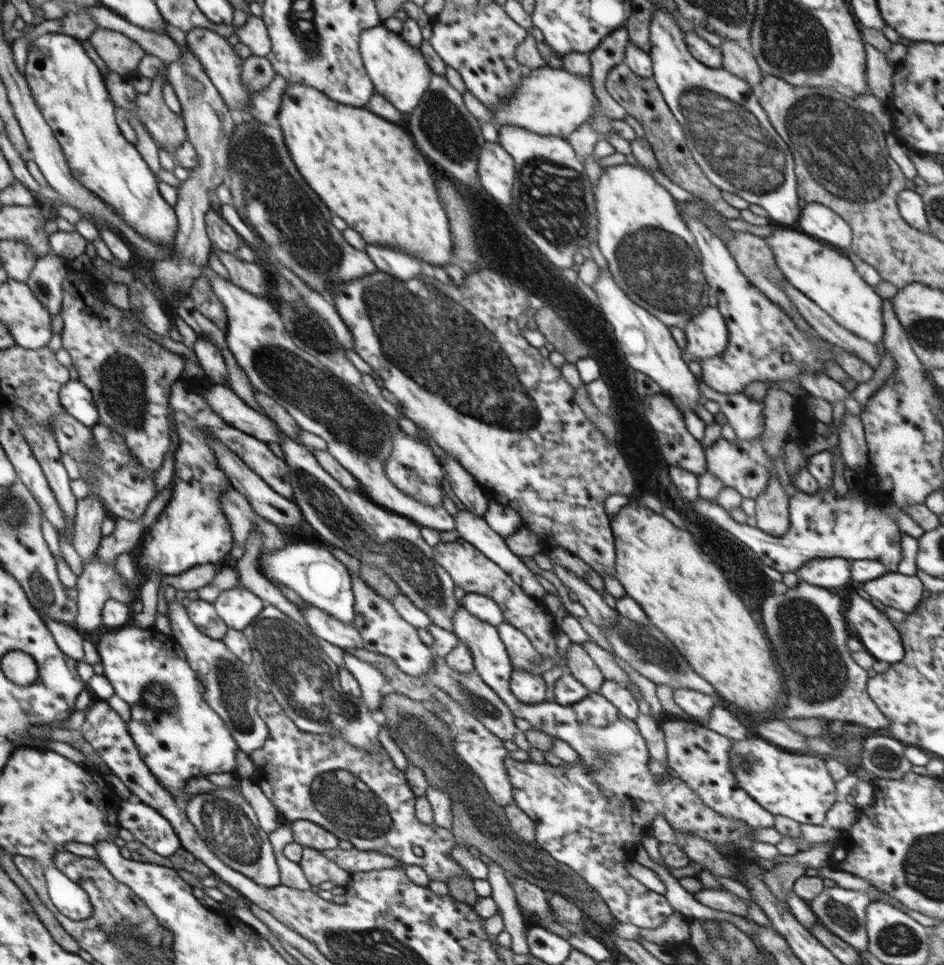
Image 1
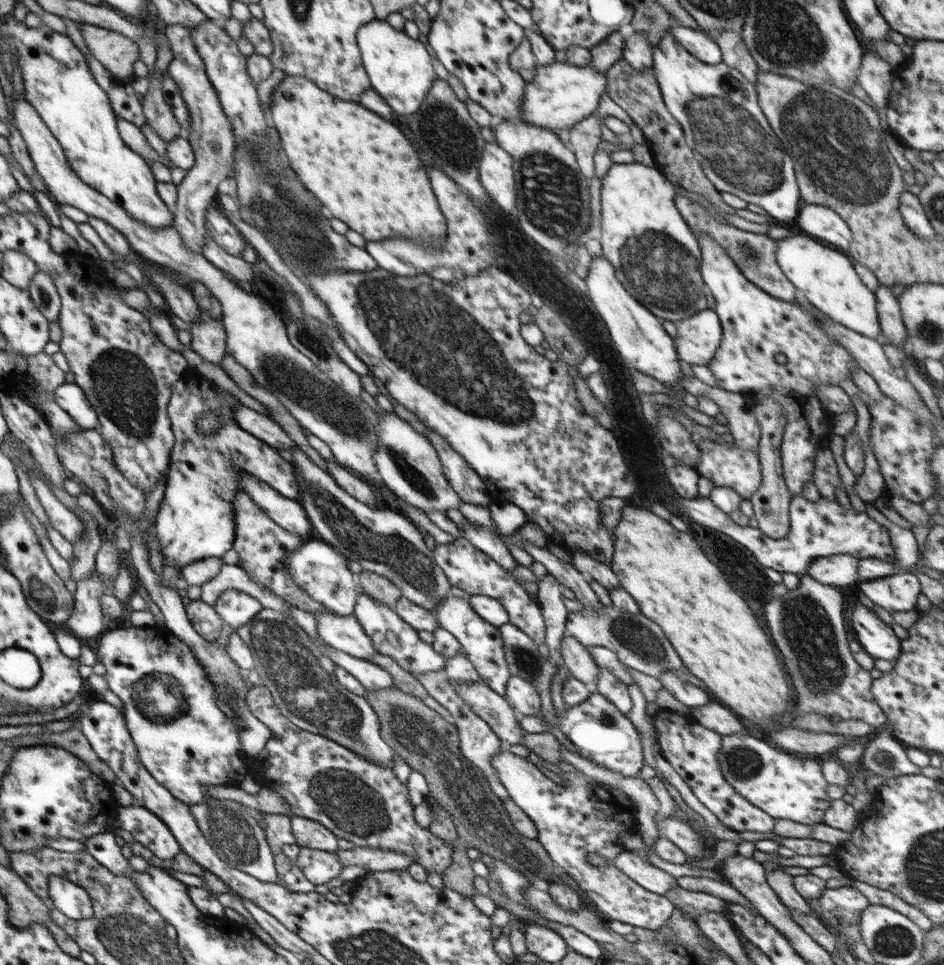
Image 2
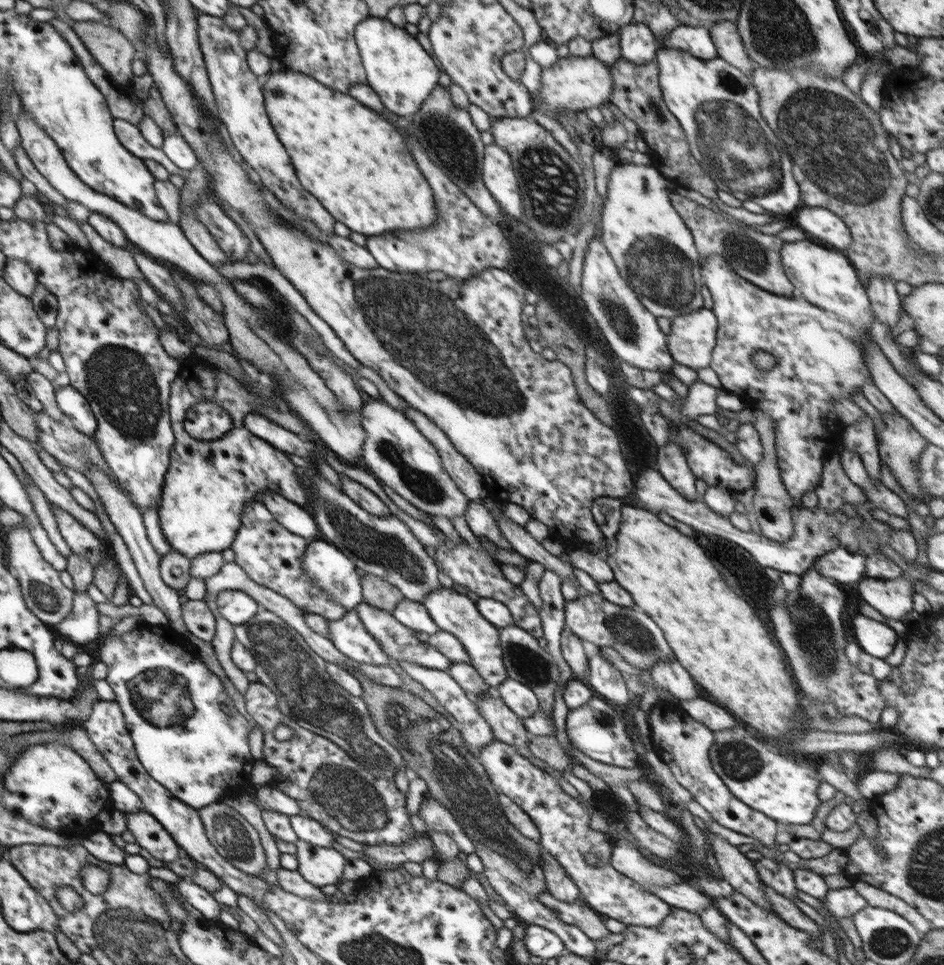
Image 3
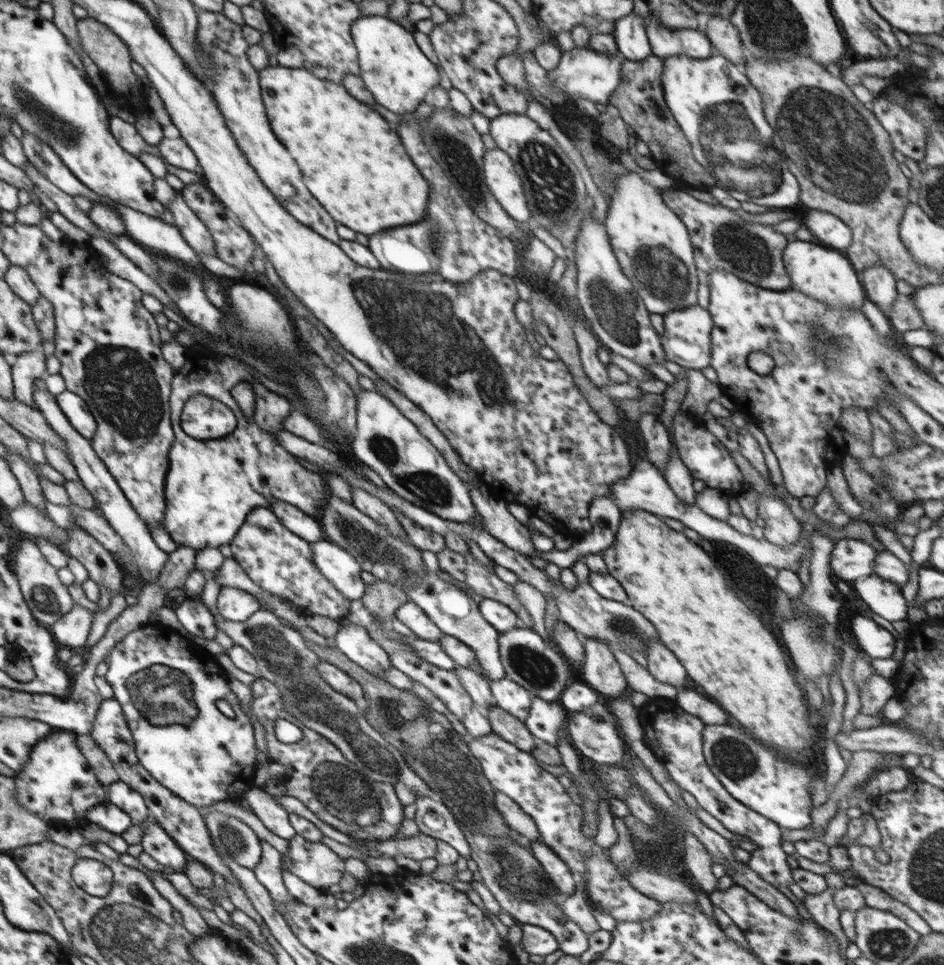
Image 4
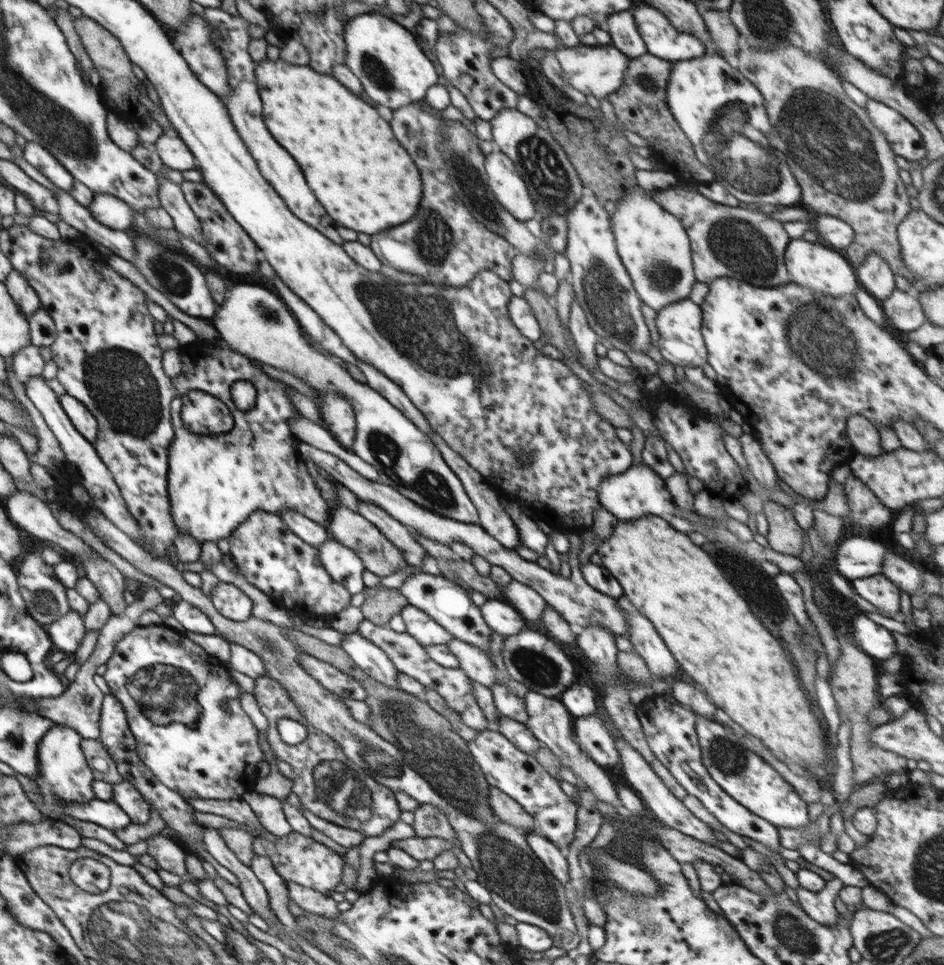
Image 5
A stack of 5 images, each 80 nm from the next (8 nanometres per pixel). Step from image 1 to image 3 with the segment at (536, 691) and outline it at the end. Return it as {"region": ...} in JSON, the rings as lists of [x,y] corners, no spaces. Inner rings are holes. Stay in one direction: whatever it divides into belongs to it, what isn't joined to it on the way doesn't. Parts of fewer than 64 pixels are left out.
{"region":[[[508,677],[493,689],[510,710],[513,710],[521,719],[530,718],[537,714],[539,700],[534,691],[519,680]]]}

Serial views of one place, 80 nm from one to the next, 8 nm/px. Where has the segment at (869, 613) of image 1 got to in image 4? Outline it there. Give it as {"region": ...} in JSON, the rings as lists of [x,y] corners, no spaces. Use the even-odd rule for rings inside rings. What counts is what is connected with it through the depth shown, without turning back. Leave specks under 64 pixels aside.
{"region":[[[858,616],[858,618],[854,618],[852,632],[858,646],[871,659],[893,658],[896,639],[890,631],[878,625],[870,617]]]}

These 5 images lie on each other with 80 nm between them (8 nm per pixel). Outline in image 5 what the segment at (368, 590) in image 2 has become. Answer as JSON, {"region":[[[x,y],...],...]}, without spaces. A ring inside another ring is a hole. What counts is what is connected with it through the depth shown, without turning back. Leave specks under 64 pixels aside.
{"region":[[[375,587],[366,596],[366,601],[361,605],[361,611],[366,620],[378,626],[387,627],[390,618],[398,614],[406,605],[409,603],[399,590]]]}

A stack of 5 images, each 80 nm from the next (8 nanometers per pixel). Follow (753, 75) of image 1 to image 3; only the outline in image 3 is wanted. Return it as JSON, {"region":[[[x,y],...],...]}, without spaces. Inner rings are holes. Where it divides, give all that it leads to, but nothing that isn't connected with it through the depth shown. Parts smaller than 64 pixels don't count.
{"region":[[[730,21],[717,22],[710,29],[709,34],[719,58],[750,77],[756,65],[748,56],[737,25]]]}

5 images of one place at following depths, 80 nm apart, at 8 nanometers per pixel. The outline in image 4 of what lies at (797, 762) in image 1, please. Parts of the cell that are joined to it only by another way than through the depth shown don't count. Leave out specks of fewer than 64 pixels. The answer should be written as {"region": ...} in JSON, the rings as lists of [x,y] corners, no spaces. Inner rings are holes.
{"region":[[[705,724],[703,732],[704,744],[703,753],[714,776],[724,785],[729,794],[741,804],[751,808],[775,822],[782,830],[796,830],[811,824],[810,811],[812,810],[812,798],[807,786],[812,782],[814,776],[802,766],[792,766],[790,762],[774,756],[768,752],[768,747],[761,743],[756,743],[752,734],[746,734],[746,729],[735,724]]]}

